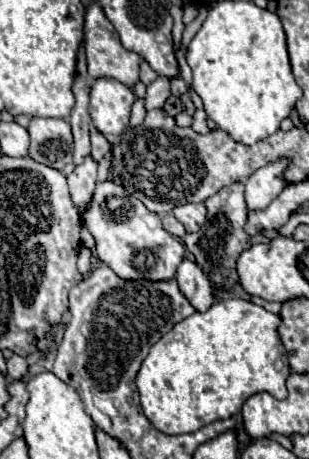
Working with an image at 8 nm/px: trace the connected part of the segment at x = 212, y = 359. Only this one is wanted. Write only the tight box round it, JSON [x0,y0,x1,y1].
[135,298,291,434]

